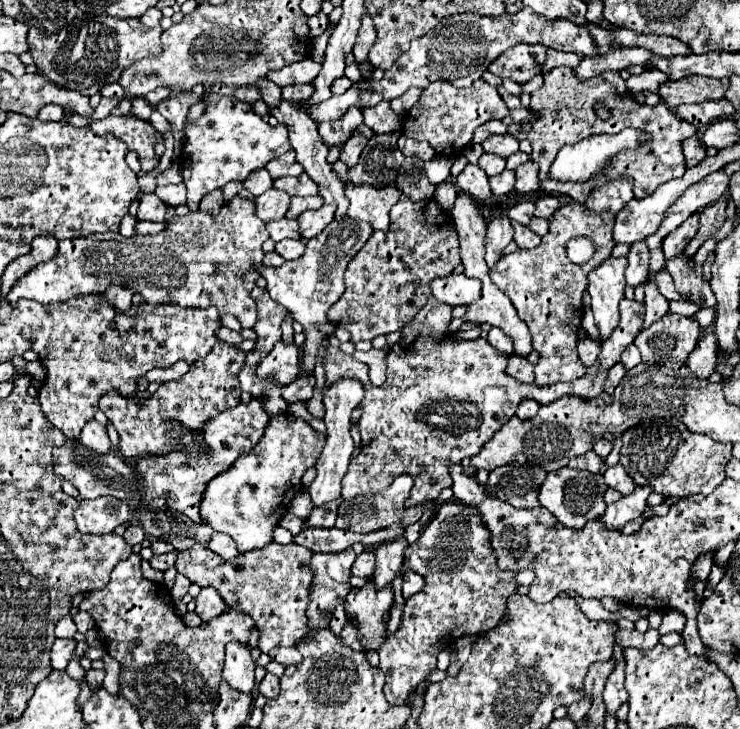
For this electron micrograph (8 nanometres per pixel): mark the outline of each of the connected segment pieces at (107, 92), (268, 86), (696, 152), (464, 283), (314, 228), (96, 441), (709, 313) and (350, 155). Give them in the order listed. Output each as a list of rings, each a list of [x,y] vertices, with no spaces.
[[[109,83],[109,85],[101,85],[99,87],[99,95],[101,97],[117,97],[117,99],[123,99],[125,97],[125,91],[121,87],[117,87],[117,83]]]
[[[259,79],[259,81],[255,83],[255,87],[259,89],[261,99],[263,99],[269,107],[275,107],[275,103],[279,103],[279,99],[281,99],[281,87],[275,87],[275,83],[271,83],[269,79]]]
[[[693,135],[691,139],[683,141],[683,151],[685,151],[685,159],[687,159],[687,167],[693,167],[697,163],[701,163],[707,155],[705,155],[705,145],[701,143],[701,139],[697,135]]]
[[[451,273],[449,277],[435,279],[431,283],[431,293],[441,303],[447,303],[451,307],[457,305],[469,305],[481,295],[481,283],[479,279],[469,279],[465,275]]]
[[[335,203],[333,205],[323,205],[317,211],[305,211],[299,215],[299,231],[303,239],[311,239],[319,235],[331,221],[335,219]]]
[[[95,419],[89,421],[83,431],[81,431],[81,437],[79,437],[87,447],[91,447],[93,451],[97,453],[107,453],[111,449],[111,441],[109,441],[109,435],[107,435],[107,429],[103,425],[99,425]]]
[[[704,308],[699,313],[693,315],[693,319],[695,319],[699,326],[704,328],[710,326],[715,320],[715,309],[712,308]]]
[[[355,133],[355,135],[345,143],[339,159],[341,159],[347,167],[355,167],[355,165],[357,165],[357,159],[359,159],[359,155],[361,155],[361,151],[363,151],[363,147],[367,145],[367,141],[369,141],[367,137]]]

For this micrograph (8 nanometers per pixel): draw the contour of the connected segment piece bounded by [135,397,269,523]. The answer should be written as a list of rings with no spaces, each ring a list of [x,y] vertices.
[[[251,397],[247,405],[239,403],[235,409],[223,411],[211,419],[211,423],[207,423],[207,431],[203,431],[199,439],[183,439],[183,443],[187,443],[187,451],[173,451],[171,455],[163,455],[163,459],[139,459],[135,469],[143,479],[141,499],[149,503],[161,495],[167,495],[167,505],[171,509],[187,515],[193,523],[203,523],[199,503],[207,483],[219,473],[227,471],[237,457],[247,455],[247,451],[259,443],[267,425],[269,413],[261,407],[257,397]]]

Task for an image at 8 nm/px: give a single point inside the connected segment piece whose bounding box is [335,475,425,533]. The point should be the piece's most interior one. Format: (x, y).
(369, 512)

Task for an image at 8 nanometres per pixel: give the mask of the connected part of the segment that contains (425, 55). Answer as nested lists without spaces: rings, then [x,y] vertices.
[[[523,7],[519,13],[509,15],[503,13],[499,17],[481,17],[477,13],[461,13],[447,17],[435,31],[425,33],[423,37],[417,37],[411,41],[409,51],[399,55],[399,59],[393,63],[389,71],[385,71],[383,79],[371,81],[371,83],[353,83],[343,95],[333,95],[327,101],[321,101],[317,105],[311,105],[307,109],[307,115],[315,121],[335,121],[347,113],[349,107],[373,107],[383,97],[395,99],[401,97],[409,87],[427,87],[433,81],[447,81],[455,83],[465,77],[465,87],[469,87],[475,79],[481,79],[481,73],[489,67],[491,61],[495,61],[507,47],[513,47],[517,43],[541,43],[545,47],[557,49],[557,51],[571,51],[575,55],[591,57],[601,55],[603,51],[613,49],[611,45],[619,47],[645,47],[661,57],[675,57],[675,55],[689,55],[691,49],[673,37],[663,35],[639,35],[629,29],[603,29],[595,27],[593,23],[587,23],[583,27],[567,21],[567,19],[543,19],[543,15],[533,13],[529,7]]]

